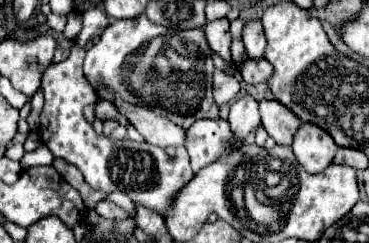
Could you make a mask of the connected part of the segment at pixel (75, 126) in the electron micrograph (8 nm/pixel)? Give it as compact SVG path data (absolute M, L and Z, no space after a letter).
M73 40L69 58L45 70L41 84L41 90L45 94L45 106L41 110L41 124L39 124L41 140L57 158L63 158L65 162L77 166L91 188L103 190L107 194L115 190L127 192L127 196L137 204L143 204L163 214L169 208L173 194L181 186L185 186L187 180L193 178L189 156L185 154L185 148L179 148L177 156L171 160L163 148L157 148L153 144L113 140L111 136L97 134L93 130L93 126L83 118L85 104L97 102L97 94L91 84L83 78L81 70L85 52L89 48L91 44L79 46Z

